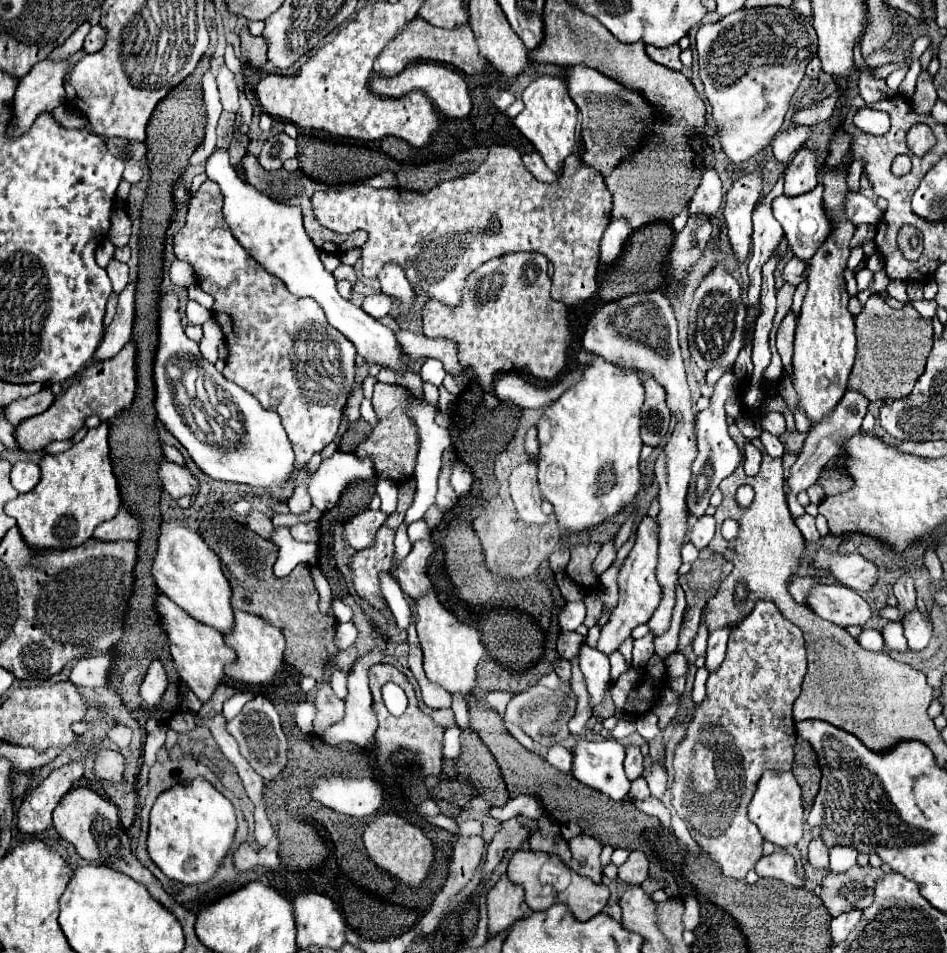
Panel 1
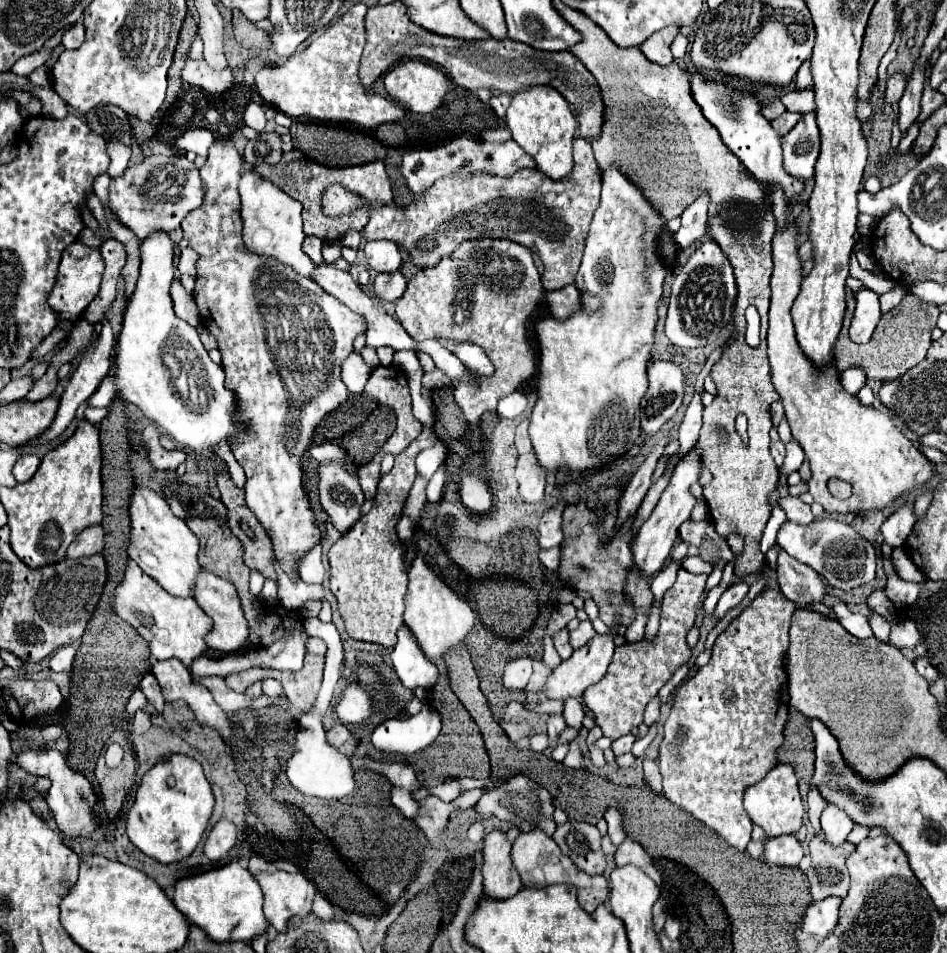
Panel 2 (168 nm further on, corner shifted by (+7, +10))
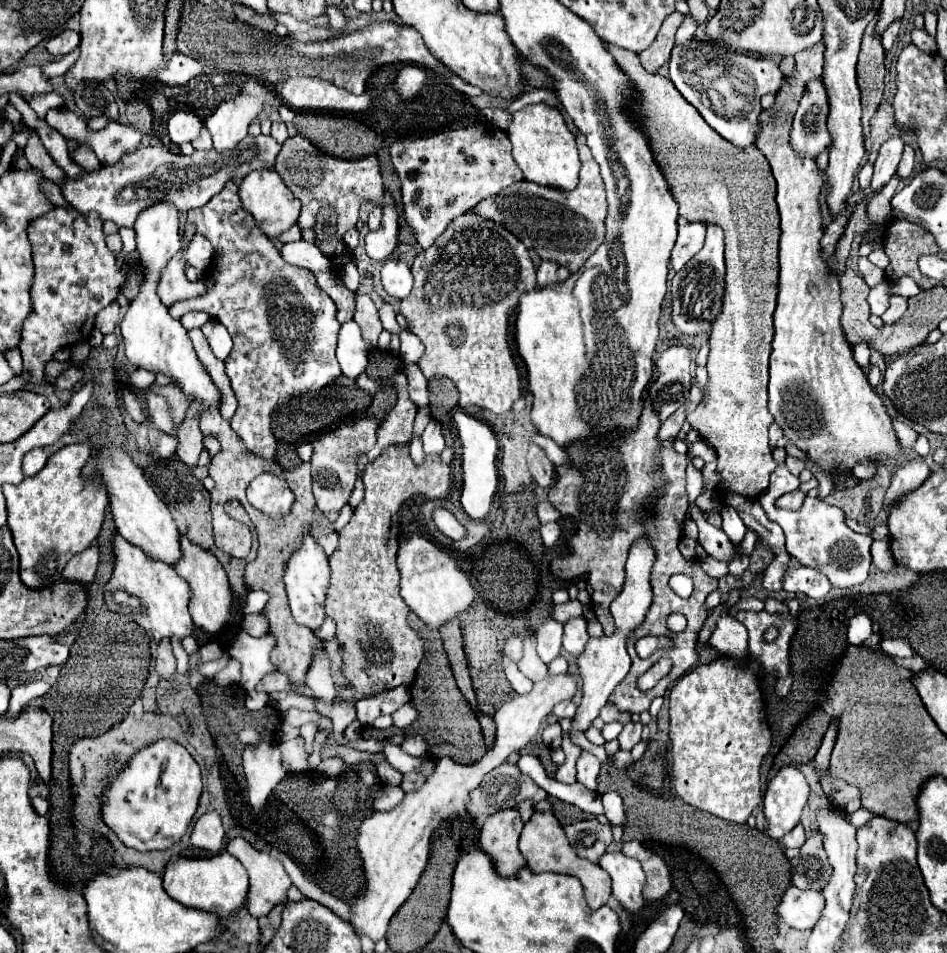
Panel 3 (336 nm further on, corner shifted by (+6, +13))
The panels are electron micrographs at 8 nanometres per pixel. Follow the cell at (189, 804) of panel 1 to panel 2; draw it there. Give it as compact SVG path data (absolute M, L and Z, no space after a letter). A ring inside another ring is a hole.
M171 756L143 776L135 804L127 812L129 840L157 862L181 862L191 856L201 842L213 808L215 796L201 764L187 756ZM169 778L175 780L173 786L169 786Z

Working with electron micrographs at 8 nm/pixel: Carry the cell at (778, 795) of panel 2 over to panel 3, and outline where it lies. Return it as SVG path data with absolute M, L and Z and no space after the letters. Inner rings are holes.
M784 767L768 783L764 793L764 817L768 823L768 835L782 839L800 823L800 813L808 801L808 783L804 775L794 767Z

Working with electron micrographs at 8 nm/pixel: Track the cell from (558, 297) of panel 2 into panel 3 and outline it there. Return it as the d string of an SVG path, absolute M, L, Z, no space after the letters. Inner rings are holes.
M542 259L536 275L538 275L538 287L546 287L550 283L560 283L562 279L568 277L566 267L560 267L558 263L552 263L546 259Z

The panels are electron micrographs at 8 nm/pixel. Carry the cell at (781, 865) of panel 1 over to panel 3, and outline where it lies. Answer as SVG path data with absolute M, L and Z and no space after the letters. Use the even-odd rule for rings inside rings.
M798 823L790 833L786 833L786 835L782 837L782 845L784 845L784 847L794 847L794 849L802 847L804 841L806 841L806 835L804 835L802 823Z

